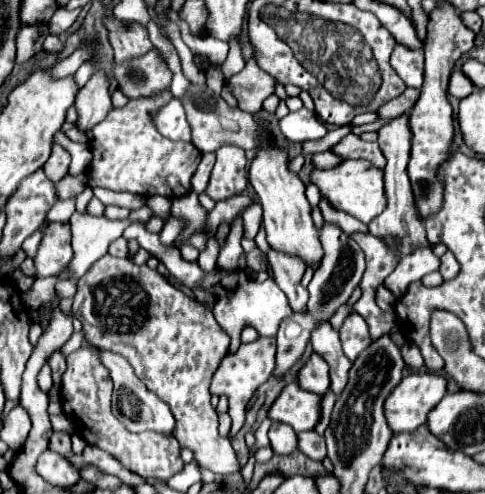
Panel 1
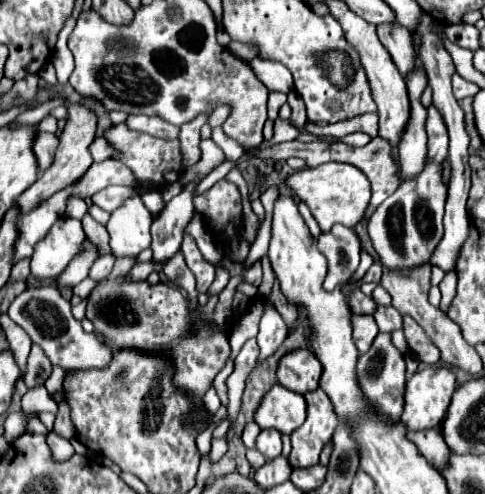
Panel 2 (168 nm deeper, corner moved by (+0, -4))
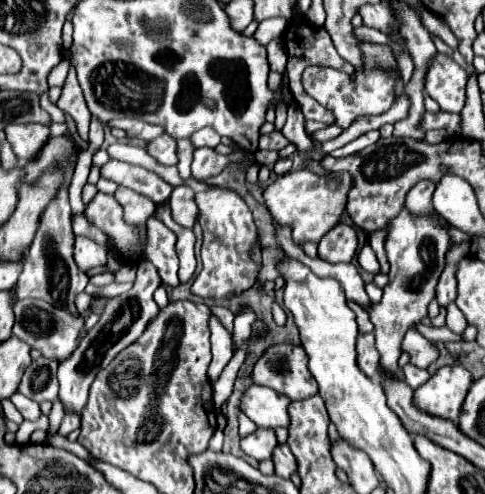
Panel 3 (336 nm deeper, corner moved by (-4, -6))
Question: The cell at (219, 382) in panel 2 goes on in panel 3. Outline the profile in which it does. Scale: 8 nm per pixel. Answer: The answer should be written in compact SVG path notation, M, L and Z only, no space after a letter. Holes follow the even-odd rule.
M212 307L211 308L212 314L216 314L218 316L218 320L222 322L222 325L230 334L233 334L234 329L234 318L235 315L228 309L224 307Z

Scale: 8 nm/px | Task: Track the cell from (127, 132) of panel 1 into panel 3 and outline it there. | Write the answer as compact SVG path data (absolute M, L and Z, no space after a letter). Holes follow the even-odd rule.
M168 134L150 140L148 146L146 146L146 152L148 152L158 164L164 164L164 166L176 166L176 164L178 164L176 140L174 140L172 136L168 136Z

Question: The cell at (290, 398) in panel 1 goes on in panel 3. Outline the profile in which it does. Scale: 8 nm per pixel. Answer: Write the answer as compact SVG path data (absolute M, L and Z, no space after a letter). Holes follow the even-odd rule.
M252 384L242 396L242 412L260 428L288 428L290 402L272 388Z

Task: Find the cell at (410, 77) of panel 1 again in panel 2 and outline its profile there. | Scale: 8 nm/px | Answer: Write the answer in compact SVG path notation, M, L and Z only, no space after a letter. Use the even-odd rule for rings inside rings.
M384 24L384 26L378 26L376 32L384 48L390 52L394 64L398 66L400 74L406 76L416 66L416 52L414 52L410 30L398 24L396 26Z

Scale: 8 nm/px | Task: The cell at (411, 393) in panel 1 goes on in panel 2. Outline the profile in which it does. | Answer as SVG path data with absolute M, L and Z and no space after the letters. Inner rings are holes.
M432 366L416 372L408 382L406 382L406 404L402 412L402 422L408 426L408 430L426 430L426 428L438 428L444 422L446 410L450 406L450 398L456 390L456 376L452 368L446 366Z

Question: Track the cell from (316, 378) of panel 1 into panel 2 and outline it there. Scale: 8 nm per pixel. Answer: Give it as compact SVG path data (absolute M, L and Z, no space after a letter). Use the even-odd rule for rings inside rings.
M308 348L292 350L278 360L278 370L276 370L278 384L292 392L306 394L316 390L320 374L322 366Z

